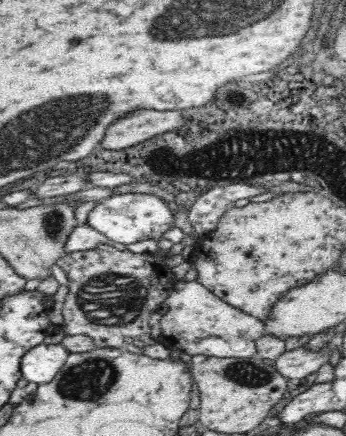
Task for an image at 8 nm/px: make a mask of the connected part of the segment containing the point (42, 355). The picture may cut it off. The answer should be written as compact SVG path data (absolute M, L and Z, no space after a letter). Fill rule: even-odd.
M61 344L29 349L21 359L22 376L28 382L49 383L62 370L68 356L69 351Z

